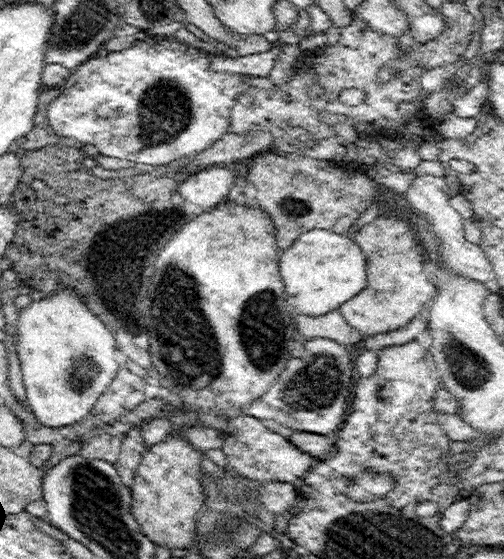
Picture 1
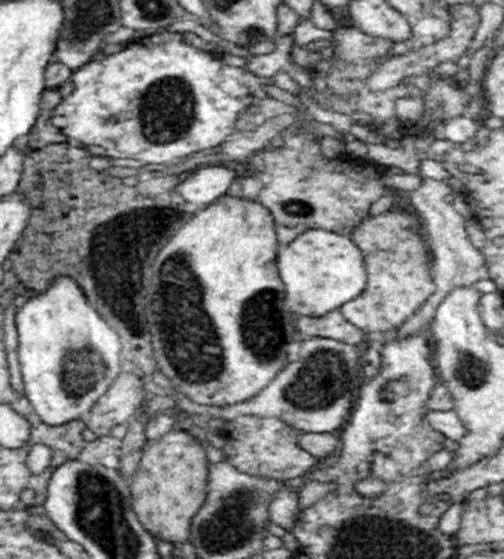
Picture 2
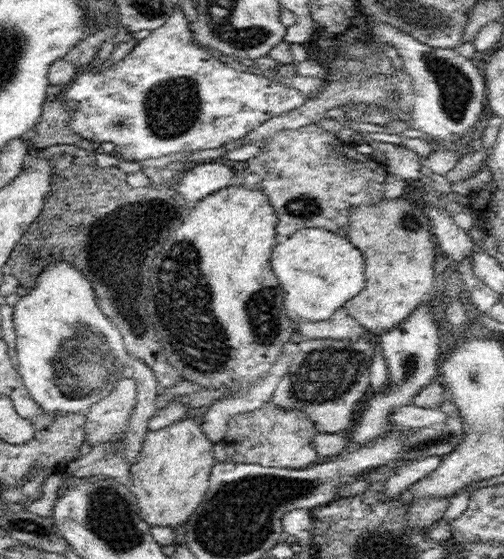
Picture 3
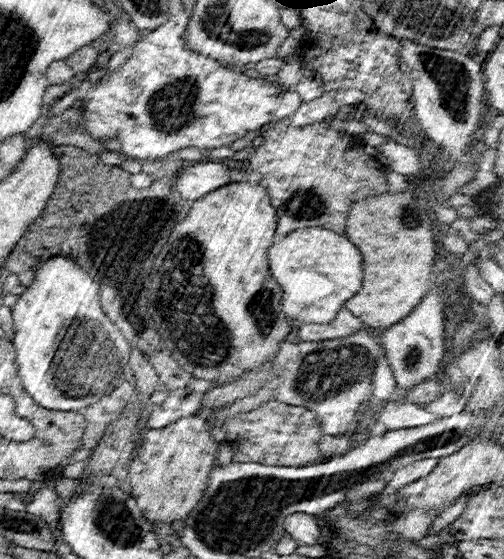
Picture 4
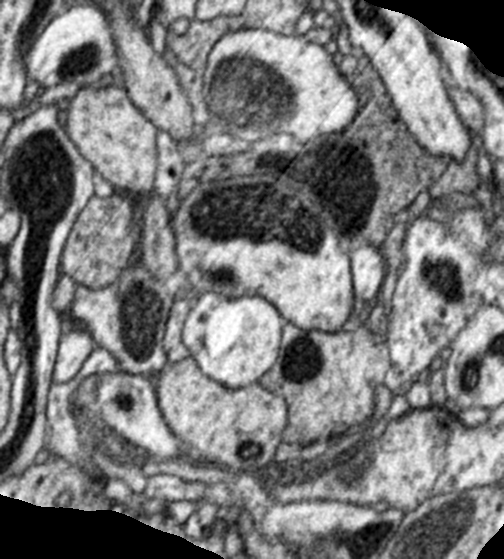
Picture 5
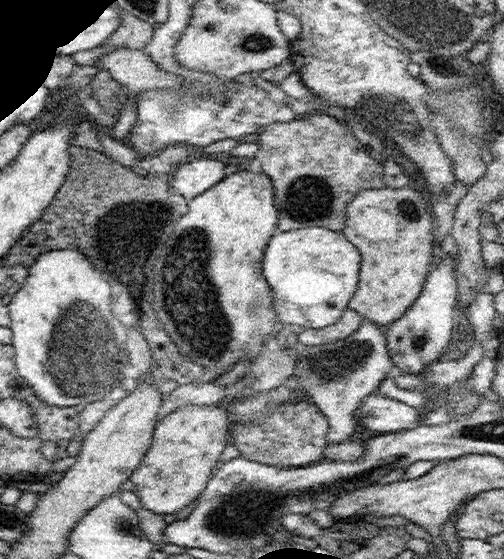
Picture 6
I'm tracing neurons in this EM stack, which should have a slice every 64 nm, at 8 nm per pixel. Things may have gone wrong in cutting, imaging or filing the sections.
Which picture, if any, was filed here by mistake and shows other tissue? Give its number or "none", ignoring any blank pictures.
none

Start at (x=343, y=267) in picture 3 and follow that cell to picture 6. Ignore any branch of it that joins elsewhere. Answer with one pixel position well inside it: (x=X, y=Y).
(x=314, y=272)

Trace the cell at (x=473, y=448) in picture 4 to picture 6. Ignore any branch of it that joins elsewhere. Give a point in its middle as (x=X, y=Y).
(x=429, y=501)

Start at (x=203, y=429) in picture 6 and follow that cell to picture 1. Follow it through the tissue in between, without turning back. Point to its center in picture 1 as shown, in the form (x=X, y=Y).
(x=168, y=495)

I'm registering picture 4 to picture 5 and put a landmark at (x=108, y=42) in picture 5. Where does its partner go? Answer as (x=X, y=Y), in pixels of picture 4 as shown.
(x=92, y=506)

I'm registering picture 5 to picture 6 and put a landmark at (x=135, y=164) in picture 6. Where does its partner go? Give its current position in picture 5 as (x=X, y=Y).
(x=404, y=218)

